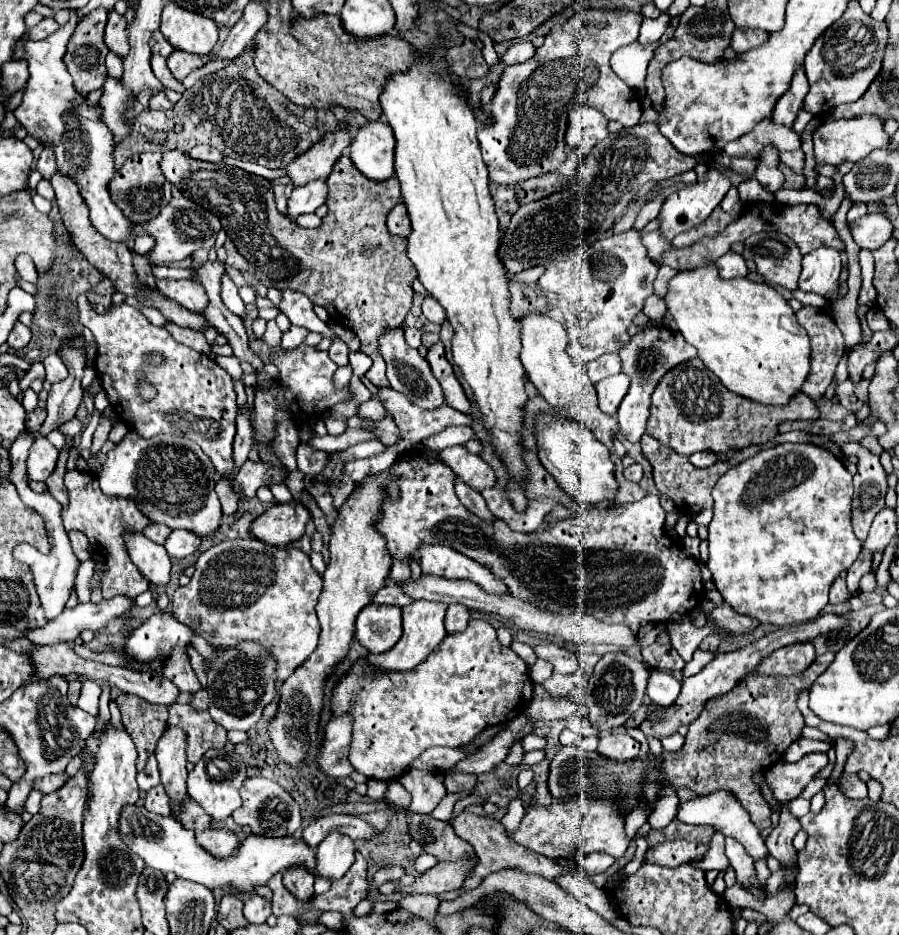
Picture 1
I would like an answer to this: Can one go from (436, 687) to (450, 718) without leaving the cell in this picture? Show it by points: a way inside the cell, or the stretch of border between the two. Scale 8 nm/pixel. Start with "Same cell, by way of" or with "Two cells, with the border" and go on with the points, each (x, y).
Same cell, by way of (445, 699)

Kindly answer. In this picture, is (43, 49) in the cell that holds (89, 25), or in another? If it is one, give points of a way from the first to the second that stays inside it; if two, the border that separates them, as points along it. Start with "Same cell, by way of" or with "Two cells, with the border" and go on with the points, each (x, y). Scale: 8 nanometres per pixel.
Two cells, with the border (78, 18), (74, 35), (68, 44), (67, 52), (64, 56), (64, 62), (68, 67), (68, 72), (72, 75), (73, 85), (75, 85), (79, 93)

